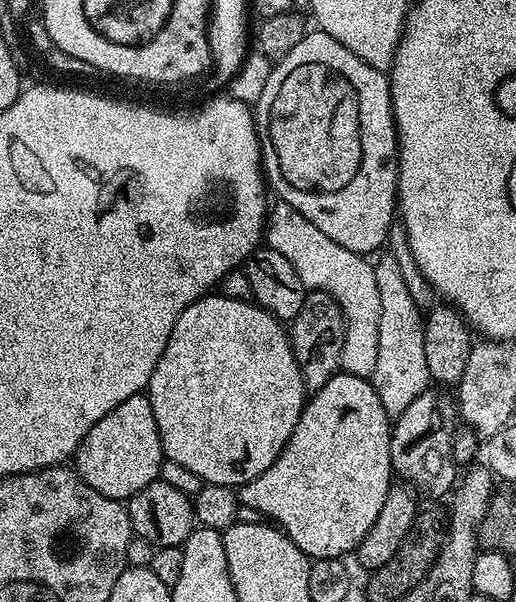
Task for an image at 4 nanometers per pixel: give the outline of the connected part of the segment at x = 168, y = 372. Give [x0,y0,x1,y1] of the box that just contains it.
[147,293,307,489]

